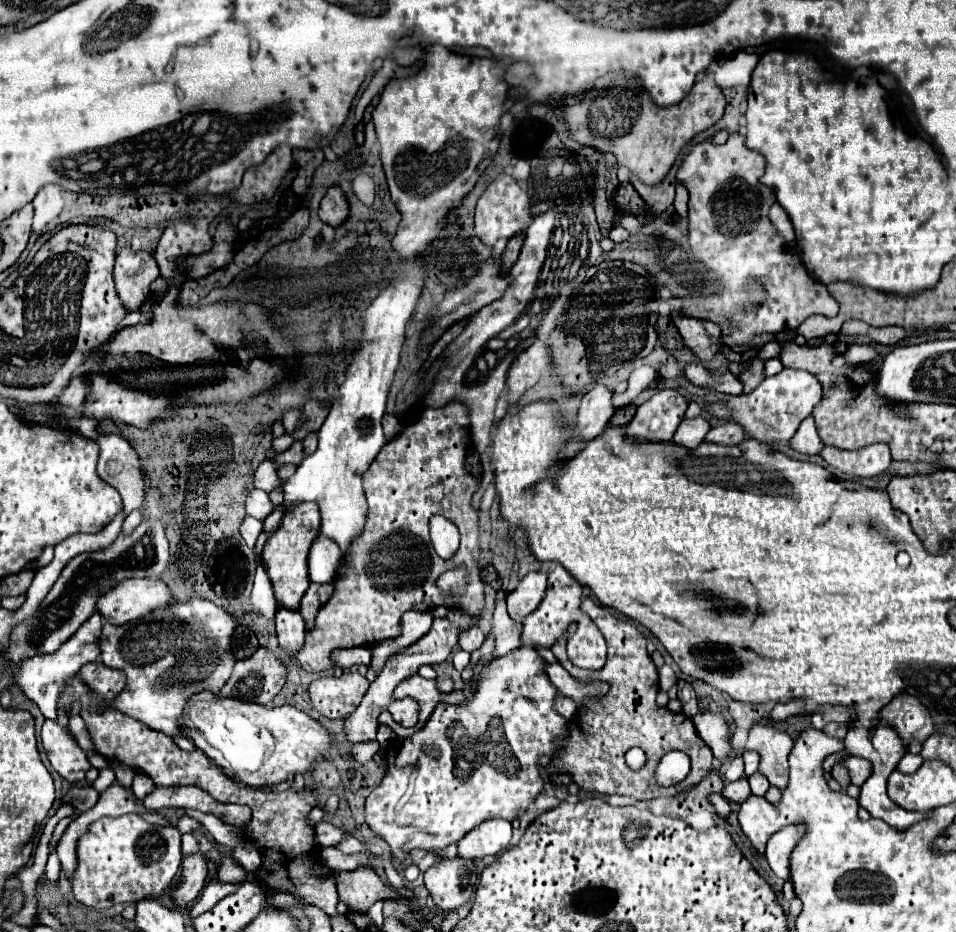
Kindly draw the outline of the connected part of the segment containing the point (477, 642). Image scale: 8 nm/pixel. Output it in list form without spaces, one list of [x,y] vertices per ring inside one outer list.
[[[476,626],[476,628],[470,628],[470,630],[462,632],[458,644],[460,644],[462,650],[474,652],[474,650],[478,650],[478,648],[482,646],[482,642],[484,642],[484,634],[482,634],[482,630]]]

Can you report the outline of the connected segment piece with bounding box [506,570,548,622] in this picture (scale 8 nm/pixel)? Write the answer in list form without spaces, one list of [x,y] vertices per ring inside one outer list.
[[[530,572],[520,580],[518,588],[506,596],[508,602],[508,614],[514,622],[522,622],[528,612],[534,612],[538,608],[538,602],[544,598],[546,592],[546,572]]]

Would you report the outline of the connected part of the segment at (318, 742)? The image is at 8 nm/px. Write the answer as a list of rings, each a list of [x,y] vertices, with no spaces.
[[[212,690],[188,698],[180,726],[198,750],[246,786],[280,784],[286,782],[290,774],[296,776],[314,770],[318,758],[324,756],[332,744],[330,732],[294,706],[268,708],[256,702],[222,698]]]

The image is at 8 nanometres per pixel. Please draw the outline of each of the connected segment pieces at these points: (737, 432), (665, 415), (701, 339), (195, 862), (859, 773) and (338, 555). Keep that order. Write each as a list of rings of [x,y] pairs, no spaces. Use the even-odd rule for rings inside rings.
[[[720,424],[716,428],[712,428],[706,438],[708,442],[714,442],[714,444],[724,444],[724,446],[736,446],[744,440],[744,430],[738,426],[738,424]]]
[[[662,390],[638,408],[624,434],[632,442],[670,442],[686,408],[688,402],[680,392]]]
[[[672,310],[672,322],[682,334],[684,344],[700,362],[706,364],[710,362],[710,358],[716,356],[722,346],[722,332],[718,324],[708,320],[696,320],[690,316],[676,316],[676,310]]]
[[[204,854],[184,856],[182,876],[178,880],[178,886],[172,888],[172,900],[176,908],[186,908],[200,896],[208,876],[206,864],[208,864],[208,858]]]
[[[858,756],[846,758],[842,764],[846,766],[846,770],[850,774],[850,782],[856,784],[856,786],[862,786],[872,774],[872,764],[868,760],[864,760],[864,758],[858,758]]]
[[[320,534],[312,543],[308,556],[308,574],[311,582],[326,584],[334,582],[336,570],[342,562],[342,552],[336,548],[336,542]]]

